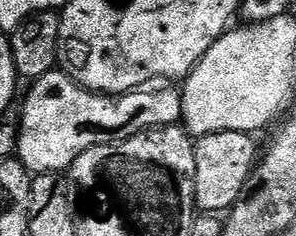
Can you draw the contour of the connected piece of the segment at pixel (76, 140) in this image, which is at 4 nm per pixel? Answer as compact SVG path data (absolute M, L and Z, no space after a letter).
M56 68L52 72L48 72L44 76L33 79L30 91L26 94L26 100L22 104L22 118L17 121L18 123L18 153L16 155L17 161L21 162L31 175L37 176L40 174L53 174L57 175L58 170L62 172L69 171L80 155L84 152L88 152L92 148L97 146L114 146L117 142L123 142L128 140L132 136L136 136L140 132L145 130L155 130L158 126L177 126L182 121L182 96L177 89L175 90L154 90L158 88L142 88L137 92L131 92L129 94L120 94L117 96L111 96L108 94L95 94L92 90L85 90L82 86L78 85L74 79L66 75L65 70Z

